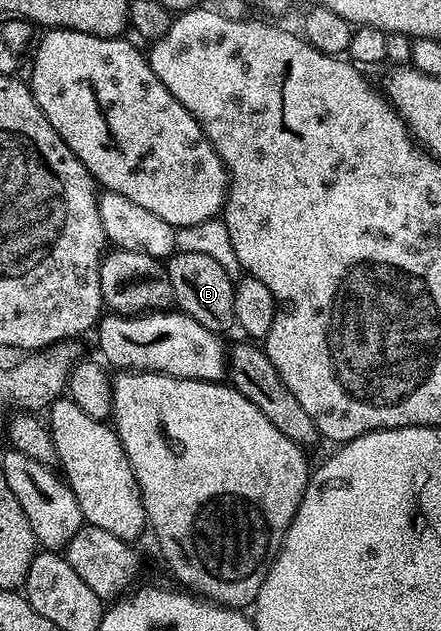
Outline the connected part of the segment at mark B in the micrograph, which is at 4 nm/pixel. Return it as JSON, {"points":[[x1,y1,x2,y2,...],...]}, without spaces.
{"points":[[178,251,168,258,167,268,173,299,180,312,195,319,195,323,207,327,207,331,218,335,225,335,229,328,232,330,236,326,234,278,227,271,223,271,223,267,219,267,219,263,211,259,211,255]]}

